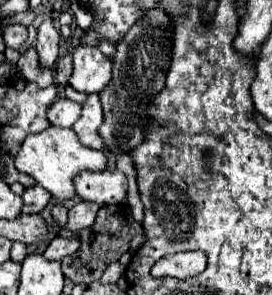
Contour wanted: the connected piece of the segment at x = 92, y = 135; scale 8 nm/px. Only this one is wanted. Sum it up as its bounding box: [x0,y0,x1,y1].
[72,94,104,150]

